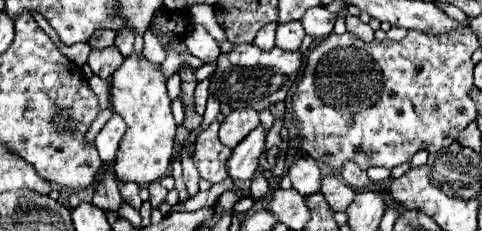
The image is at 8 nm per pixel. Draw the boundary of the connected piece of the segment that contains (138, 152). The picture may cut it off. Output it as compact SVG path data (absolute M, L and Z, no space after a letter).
M130 54L122 66L112 74L112 108L116 114L120 114L126 124L128 124L128 132L124 134L124 138L120 140L120 150L116 156L116 164L114 164L114 172L120 180L124 182L136 182L136 184L150 184L158 178L164 178L172 160L172 152L174 152L174 136L176 136L176 122L172 116L172 100L168 96L166 90L166 76L160 70L160 64L152 64L148 62L142 54Z

